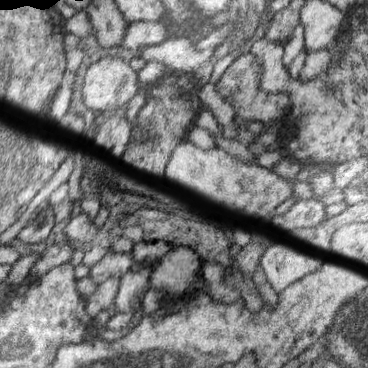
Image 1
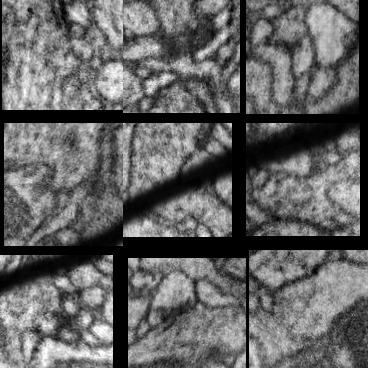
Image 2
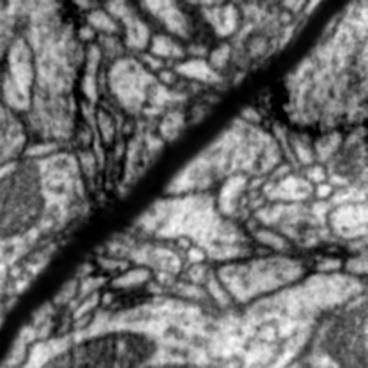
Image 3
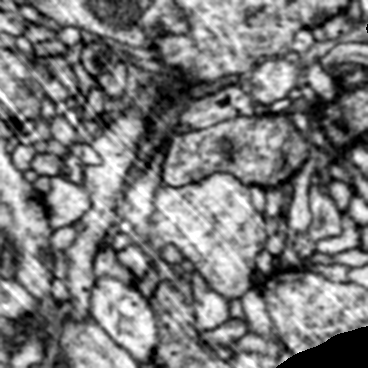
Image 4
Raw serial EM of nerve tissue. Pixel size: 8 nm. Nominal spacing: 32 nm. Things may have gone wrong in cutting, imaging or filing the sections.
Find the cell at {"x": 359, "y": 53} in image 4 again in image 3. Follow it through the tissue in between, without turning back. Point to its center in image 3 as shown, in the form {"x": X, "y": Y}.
{"x": 136, "y": 30}

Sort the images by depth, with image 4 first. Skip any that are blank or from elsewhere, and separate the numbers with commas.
4, 2, 1, 3

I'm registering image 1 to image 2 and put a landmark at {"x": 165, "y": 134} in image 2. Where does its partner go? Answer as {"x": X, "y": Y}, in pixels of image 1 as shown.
{"x": 155, "y": 134}

